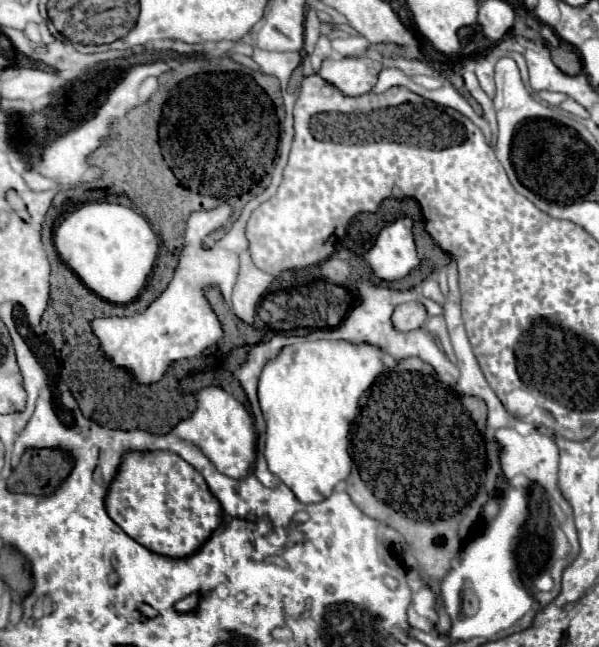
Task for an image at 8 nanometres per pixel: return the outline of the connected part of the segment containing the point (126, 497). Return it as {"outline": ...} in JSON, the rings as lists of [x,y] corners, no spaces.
{"outline":[[[167,450],[125,452],[117,476],[109,484],[105,510],[135,542],[169,558],[195,554],[223,522],[221,502],[211,494],[205,478],[181,456]]]}

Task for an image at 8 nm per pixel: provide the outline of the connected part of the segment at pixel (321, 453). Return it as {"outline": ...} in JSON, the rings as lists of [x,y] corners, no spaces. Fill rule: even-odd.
{"outline":[[[317,340],[291,344],[281,350],[279,358],[267,362],[259,378],[259,404],[267,422],[265,460],[269,470],[295,494],[303,504],[321,502],[331,496],[333,488],[349,476],[349,428],[359,412],[359,396],[383,372],[381,350],[367,344],[349,344],[343,340]]]}

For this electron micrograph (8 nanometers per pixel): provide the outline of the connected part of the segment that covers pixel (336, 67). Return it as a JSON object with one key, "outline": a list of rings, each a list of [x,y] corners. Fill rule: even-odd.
{"outline":[[[375,56],[359,58],[341,58],[341,60],[323,60],[319,76],[335,86],[343,96],[361,96],[367,94],[381,72],[383,64]]]}

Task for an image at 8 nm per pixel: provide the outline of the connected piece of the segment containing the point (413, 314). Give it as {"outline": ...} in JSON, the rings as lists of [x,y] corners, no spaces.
{"outline":[[[419,302],[399,304],[391,316],[393,328],[399,332],[409,332],[415,328],[421,328],[425,324],[425,320],[427,320],[427,312],[425,312],[425,306]]]}

